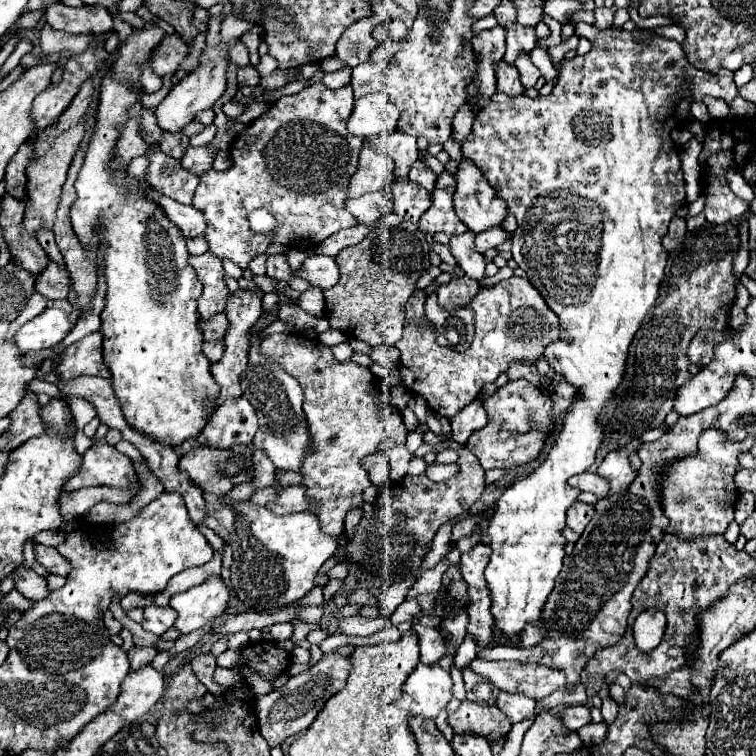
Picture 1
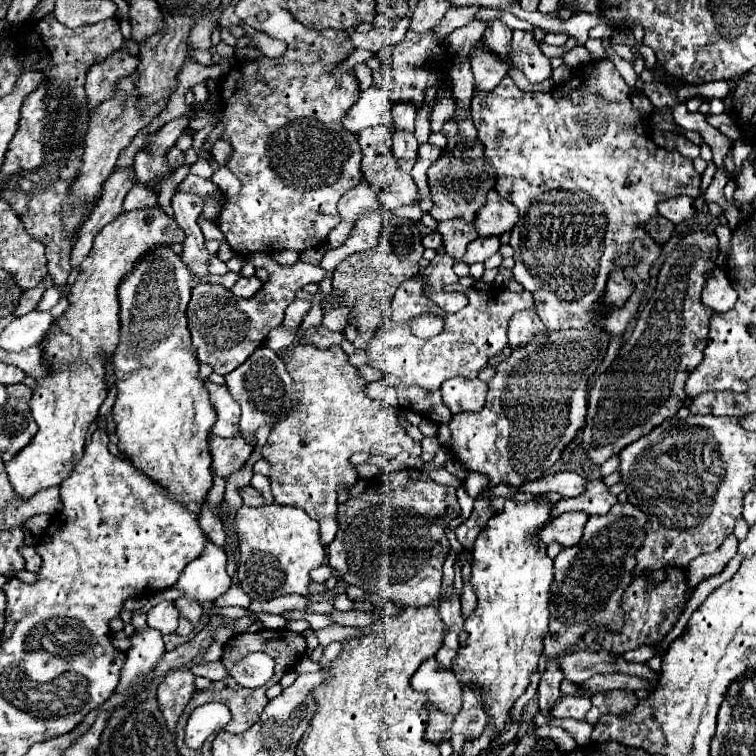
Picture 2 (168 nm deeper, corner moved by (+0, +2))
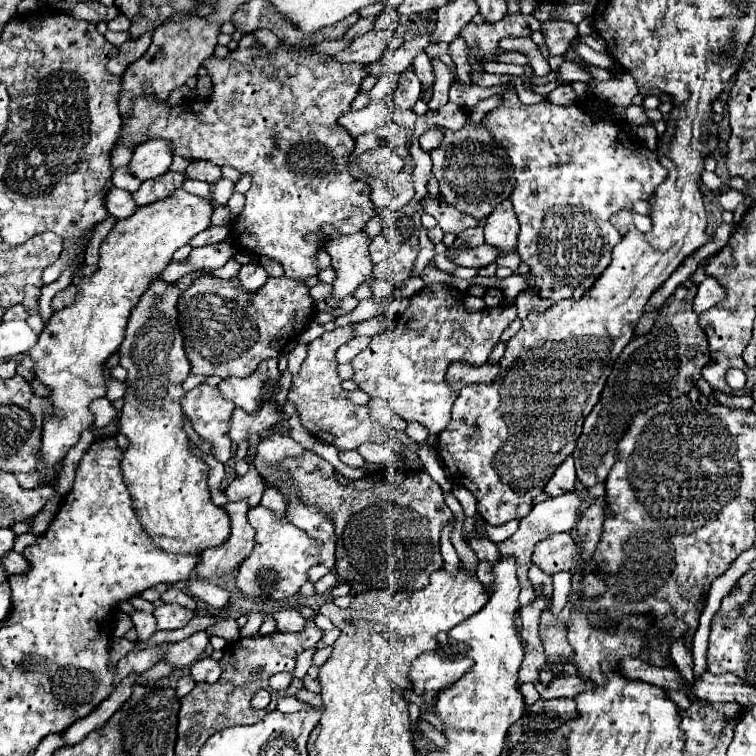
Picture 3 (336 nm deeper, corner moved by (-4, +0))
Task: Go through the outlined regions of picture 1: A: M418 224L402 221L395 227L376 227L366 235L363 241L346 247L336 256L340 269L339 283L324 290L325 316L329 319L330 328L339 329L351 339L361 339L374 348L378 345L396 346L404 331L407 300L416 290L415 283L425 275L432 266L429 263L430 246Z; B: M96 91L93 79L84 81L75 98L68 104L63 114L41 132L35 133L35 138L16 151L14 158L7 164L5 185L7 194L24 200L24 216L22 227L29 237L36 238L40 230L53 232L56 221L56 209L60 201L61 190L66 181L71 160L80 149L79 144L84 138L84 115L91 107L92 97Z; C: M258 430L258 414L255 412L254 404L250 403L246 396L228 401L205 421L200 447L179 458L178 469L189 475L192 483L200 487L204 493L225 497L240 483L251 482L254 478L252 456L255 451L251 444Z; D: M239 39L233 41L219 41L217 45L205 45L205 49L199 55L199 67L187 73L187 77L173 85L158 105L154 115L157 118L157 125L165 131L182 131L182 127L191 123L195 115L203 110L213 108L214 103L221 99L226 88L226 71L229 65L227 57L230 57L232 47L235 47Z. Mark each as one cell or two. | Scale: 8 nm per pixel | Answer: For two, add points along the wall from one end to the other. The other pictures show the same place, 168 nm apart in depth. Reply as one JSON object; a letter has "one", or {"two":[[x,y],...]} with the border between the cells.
{"A":"one","B":{"two":[[34,138],[31,144],[31,155],[28,158],[25,170],[24,199]]},"C":{"two":[[201,442],[212,447],[226,447],[238,443],[250,445]]},"D":"one"}

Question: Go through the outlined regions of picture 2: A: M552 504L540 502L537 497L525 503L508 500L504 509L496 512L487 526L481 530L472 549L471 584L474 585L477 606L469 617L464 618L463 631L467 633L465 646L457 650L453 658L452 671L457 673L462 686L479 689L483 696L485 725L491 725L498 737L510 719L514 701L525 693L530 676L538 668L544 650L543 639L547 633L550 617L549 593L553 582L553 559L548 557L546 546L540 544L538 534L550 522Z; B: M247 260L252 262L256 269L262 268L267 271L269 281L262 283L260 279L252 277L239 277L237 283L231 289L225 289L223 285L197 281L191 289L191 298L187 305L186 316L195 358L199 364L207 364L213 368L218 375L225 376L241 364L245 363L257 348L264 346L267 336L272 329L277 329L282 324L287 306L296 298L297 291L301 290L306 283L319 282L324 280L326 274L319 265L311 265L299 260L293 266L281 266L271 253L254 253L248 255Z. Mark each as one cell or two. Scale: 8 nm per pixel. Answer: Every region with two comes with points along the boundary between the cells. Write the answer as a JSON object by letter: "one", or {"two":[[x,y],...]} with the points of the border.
{"A":"one","B":{"two":[[262,283],[248,297],[236,296],[229,290]]}}

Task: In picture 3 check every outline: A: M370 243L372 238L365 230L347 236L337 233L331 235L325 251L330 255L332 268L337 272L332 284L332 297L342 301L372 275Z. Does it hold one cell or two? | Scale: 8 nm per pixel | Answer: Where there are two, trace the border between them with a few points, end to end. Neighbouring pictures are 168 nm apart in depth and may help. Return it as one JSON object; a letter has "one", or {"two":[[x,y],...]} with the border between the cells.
{"A":"one"}

